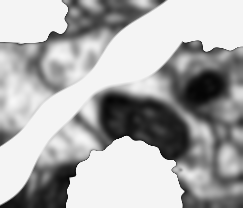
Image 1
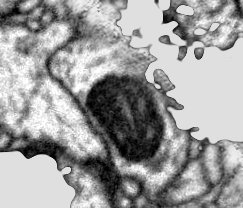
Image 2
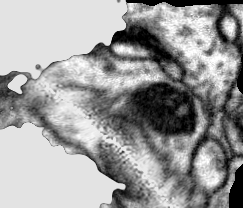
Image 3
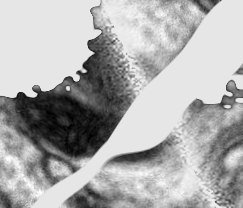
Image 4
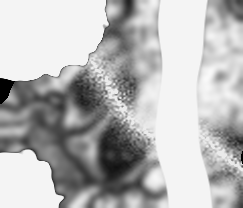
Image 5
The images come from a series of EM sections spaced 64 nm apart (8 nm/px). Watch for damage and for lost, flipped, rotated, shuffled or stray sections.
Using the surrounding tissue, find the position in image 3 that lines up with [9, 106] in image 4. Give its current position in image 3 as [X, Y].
[198, 118]

